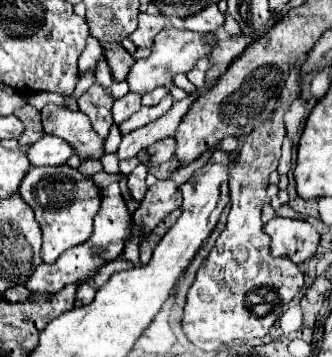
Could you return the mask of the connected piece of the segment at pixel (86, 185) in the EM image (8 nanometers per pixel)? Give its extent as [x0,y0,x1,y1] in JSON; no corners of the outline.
[20,164,102,264]

